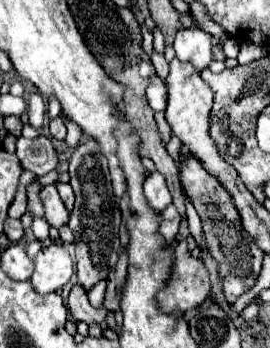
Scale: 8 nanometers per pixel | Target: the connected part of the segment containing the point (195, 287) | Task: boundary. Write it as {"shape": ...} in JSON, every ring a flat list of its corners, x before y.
{"shape":[[179,241,175,247,175,267,169,283,159,293,157,301,165,313,189,311,201,305,211,293,209,271,205,263,187,251,187,243]]}

